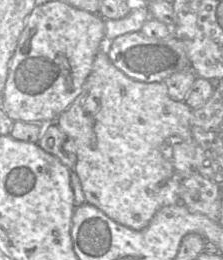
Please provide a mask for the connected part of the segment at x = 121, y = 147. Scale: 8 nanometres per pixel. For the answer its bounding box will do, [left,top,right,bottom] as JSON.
[57,48,196,231]

